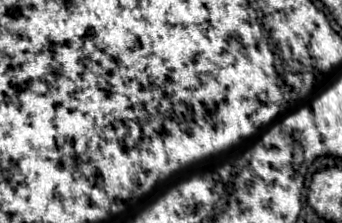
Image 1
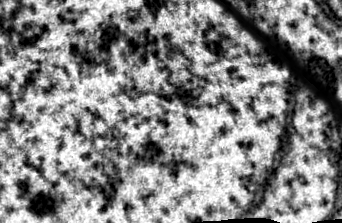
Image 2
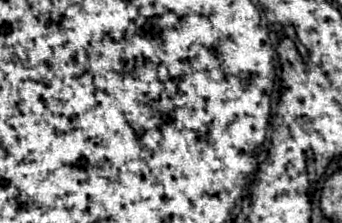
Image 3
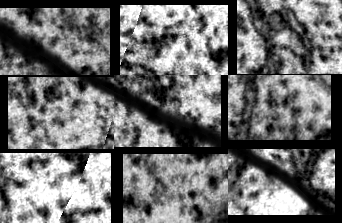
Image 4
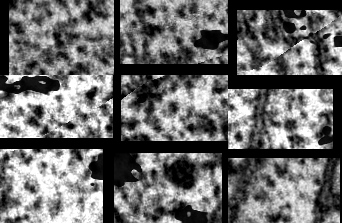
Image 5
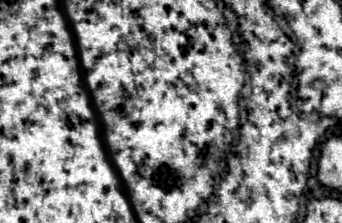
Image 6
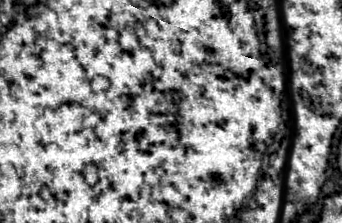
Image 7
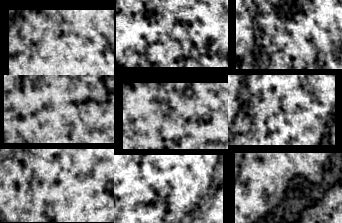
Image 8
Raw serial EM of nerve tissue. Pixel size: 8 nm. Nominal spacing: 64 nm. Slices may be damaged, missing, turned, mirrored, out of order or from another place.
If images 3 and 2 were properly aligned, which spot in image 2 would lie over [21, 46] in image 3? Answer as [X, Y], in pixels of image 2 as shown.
[26, 43]

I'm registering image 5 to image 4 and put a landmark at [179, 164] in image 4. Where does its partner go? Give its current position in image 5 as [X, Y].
[162, 187]

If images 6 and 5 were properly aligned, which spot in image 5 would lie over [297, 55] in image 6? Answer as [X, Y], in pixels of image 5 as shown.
[322, 56]

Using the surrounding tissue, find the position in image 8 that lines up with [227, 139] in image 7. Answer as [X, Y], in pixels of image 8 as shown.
[209, 133]

